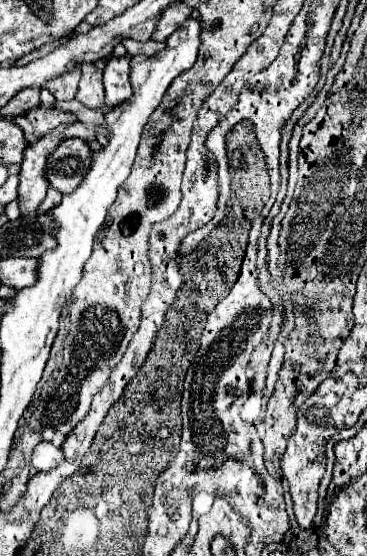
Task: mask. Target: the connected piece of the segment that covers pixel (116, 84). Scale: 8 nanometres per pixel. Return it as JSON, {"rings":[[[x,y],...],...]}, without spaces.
{"rings":[[[125,54],[121,58],[111,56],[107,60],[107,66],[103,70],[107,106],[117,106],[133,94],[131,82],[129,82],[129,60],[131,60],[129,54]]]}

